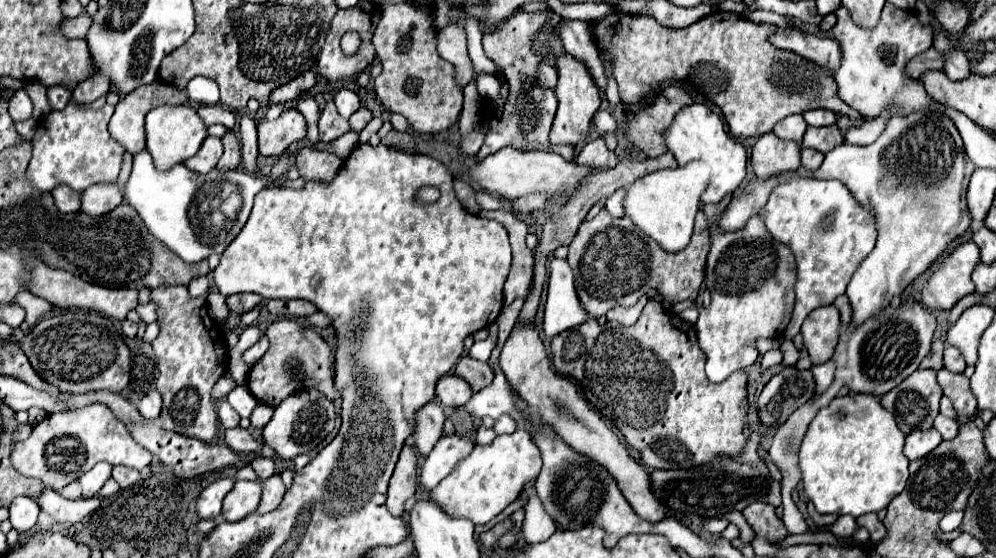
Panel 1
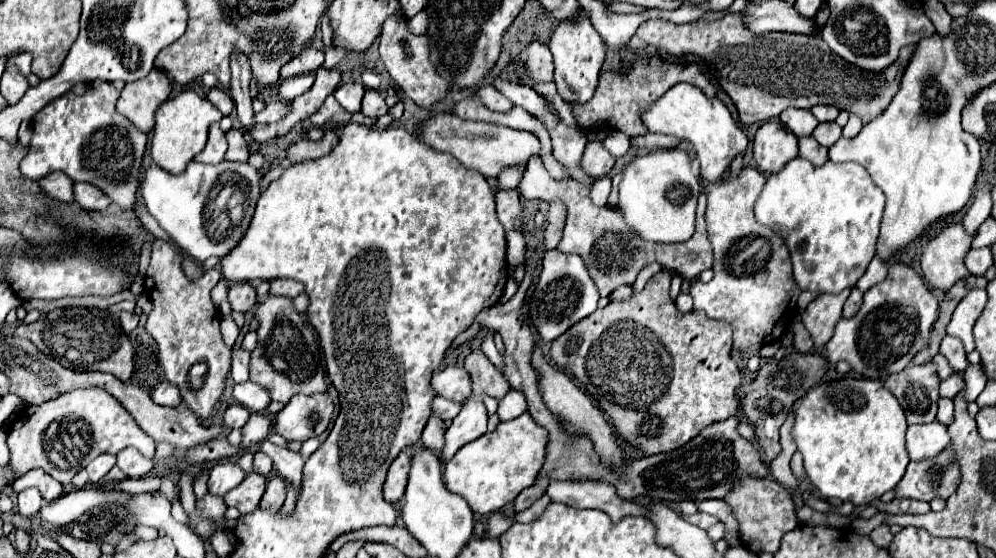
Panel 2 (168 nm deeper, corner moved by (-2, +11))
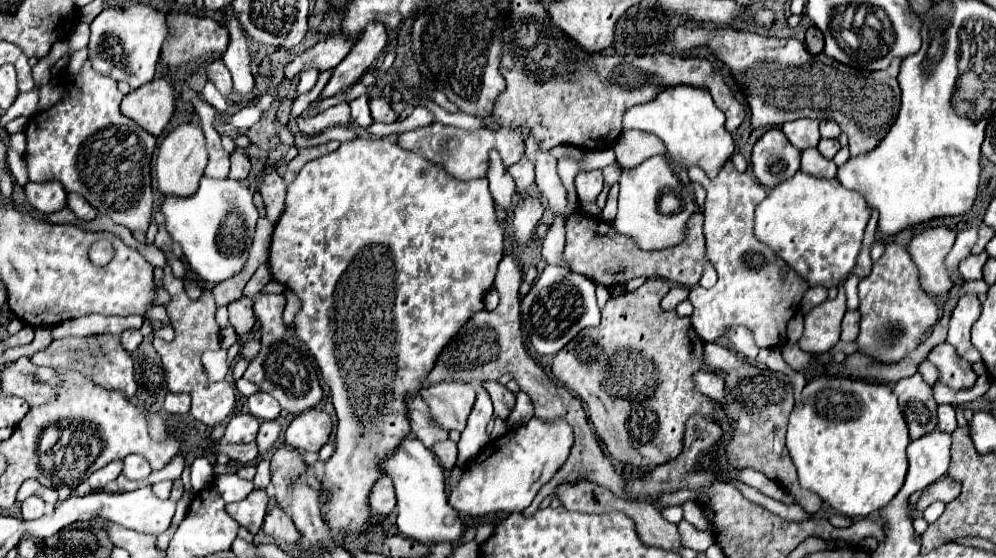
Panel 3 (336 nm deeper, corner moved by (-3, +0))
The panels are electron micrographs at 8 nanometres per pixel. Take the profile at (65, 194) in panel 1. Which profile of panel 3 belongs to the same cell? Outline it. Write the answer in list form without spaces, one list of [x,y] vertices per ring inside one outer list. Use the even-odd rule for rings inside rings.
[[[60,181],[26,183],[24,193],[26,199],[32,203],[32,207],[42,213],[54,213],[68,205],[68,193],[64,191]]]

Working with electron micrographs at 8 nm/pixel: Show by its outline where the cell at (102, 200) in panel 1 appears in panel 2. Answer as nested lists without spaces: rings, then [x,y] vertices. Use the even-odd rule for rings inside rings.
[[[85,182],[75,184],[73,192],[75,192],[75,202],[85,210],[105,210],[111,204],[111,200],[103,196],[103,192],[93,184],[85,184]]]

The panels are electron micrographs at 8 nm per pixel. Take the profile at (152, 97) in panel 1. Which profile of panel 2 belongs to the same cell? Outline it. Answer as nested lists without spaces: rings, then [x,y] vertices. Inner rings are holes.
[[[153,68],[145,78],[125,84],[117,100],[117,112],[127,116],[141,132],[151,132],[155,112],[171,94],[171,80]]]

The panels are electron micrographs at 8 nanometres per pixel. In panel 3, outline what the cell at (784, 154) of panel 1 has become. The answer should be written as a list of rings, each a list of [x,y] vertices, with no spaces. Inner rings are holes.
[[[774,127],[756,141],[752,149],[752,169],[764,187],[776,187],[800,169],[800,149]]]

